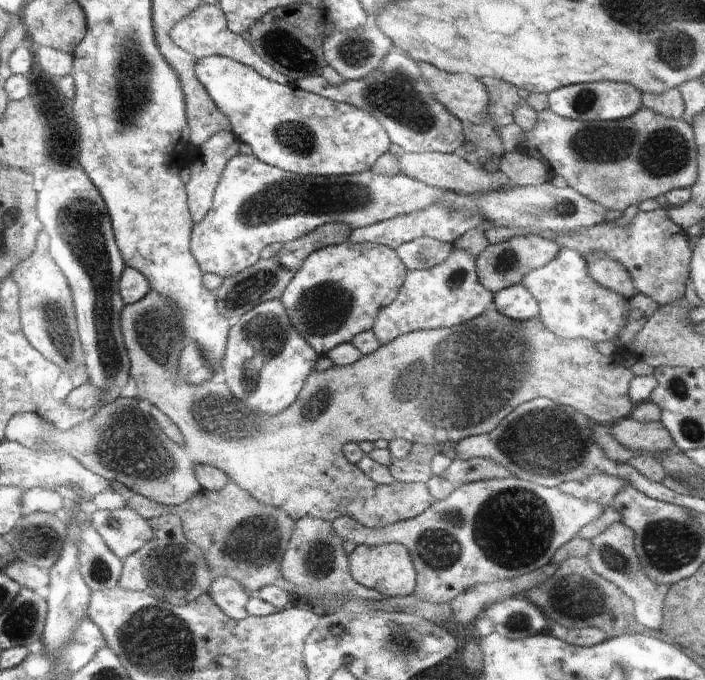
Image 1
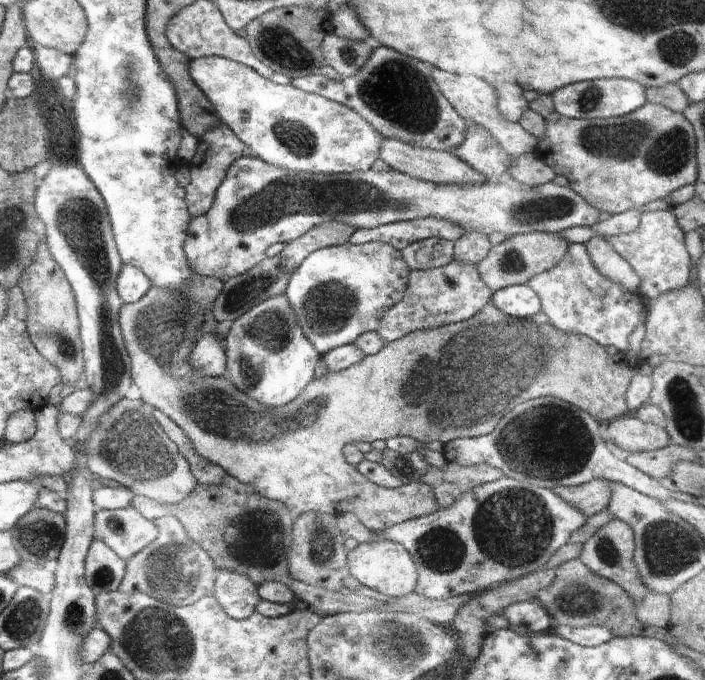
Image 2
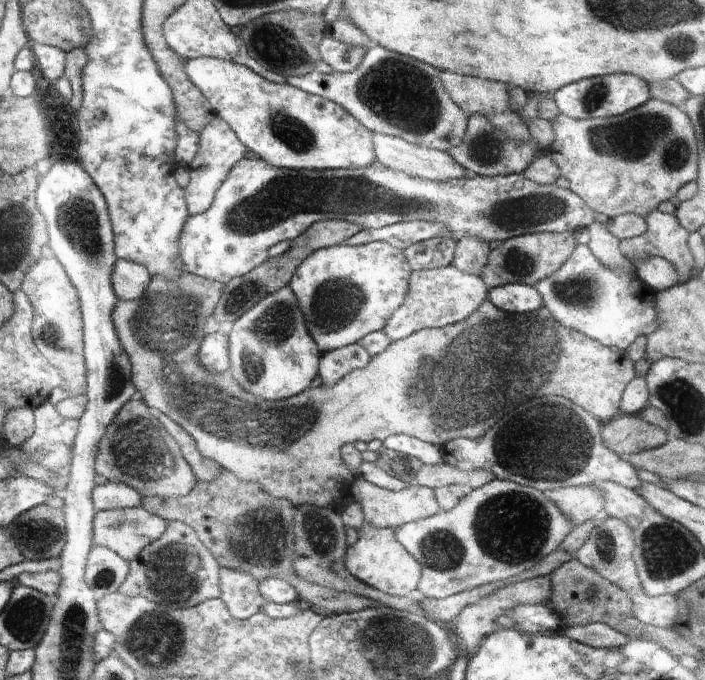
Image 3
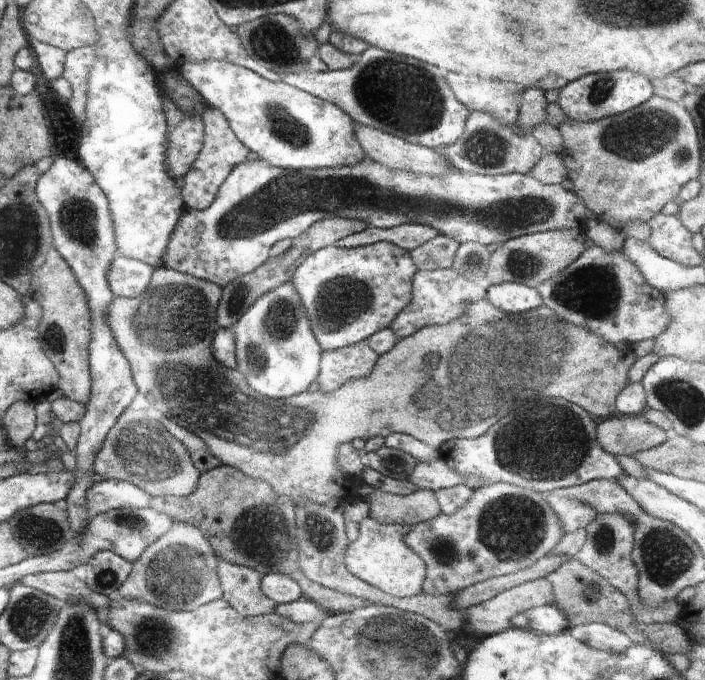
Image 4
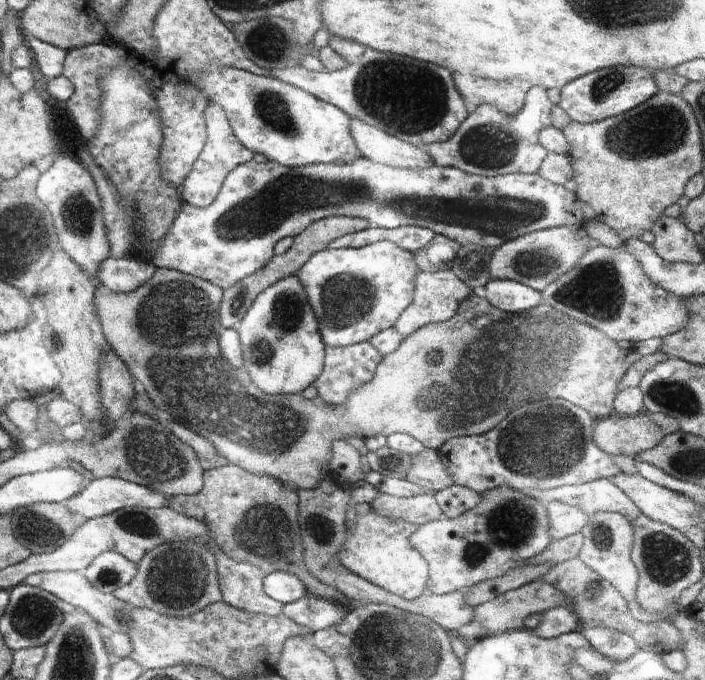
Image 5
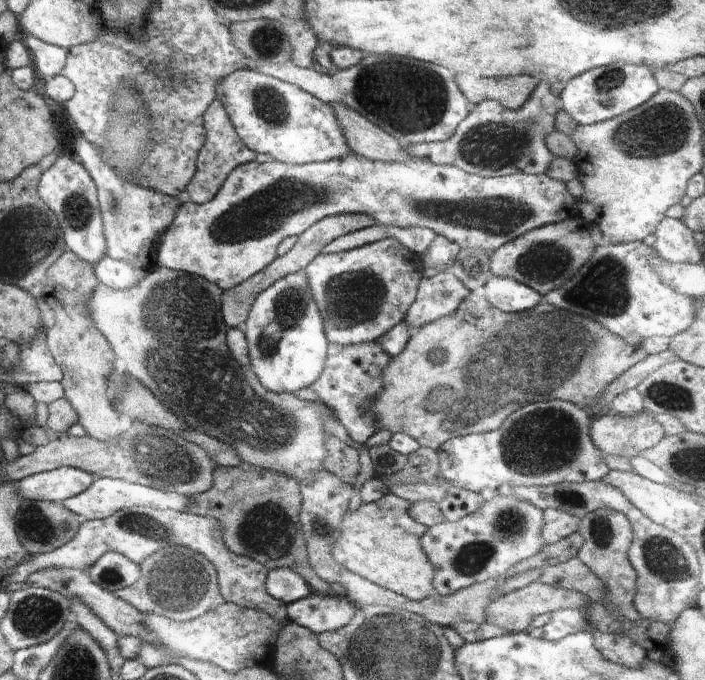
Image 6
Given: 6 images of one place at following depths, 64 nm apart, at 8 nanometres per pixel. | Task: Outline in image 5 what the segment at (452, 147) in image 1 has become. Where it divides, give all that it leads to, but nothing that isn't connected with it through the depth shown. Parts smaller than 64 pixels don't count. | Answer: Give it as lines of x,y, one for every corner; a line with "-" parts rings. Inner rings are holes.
366,48
362,57
355,63
348,64
344,69
336,71
310,71
298,66
294,69
271,71
273,76
285,84
300,88
307,94
332,104
342,110
349,119
357,119
372,127
378,128
388,135
403,142
422,147
431,143
447,142
456,133
460,124
468,117
470,108
465,105
452,86
450,72
420,60
382,54
372,48

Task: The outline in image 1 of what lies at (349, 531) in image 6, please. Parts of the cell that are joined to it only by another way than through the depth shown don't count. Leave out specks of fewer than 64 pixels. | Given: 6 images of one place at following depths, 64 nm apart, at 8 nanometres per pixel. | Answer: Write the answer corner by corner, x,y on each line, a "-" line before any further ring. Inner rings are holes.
382,544
382,546
358,546
350,556
350,574
352,578
368,588
378,590
384,596
410,596
416,584
416,570
408,550
400,544

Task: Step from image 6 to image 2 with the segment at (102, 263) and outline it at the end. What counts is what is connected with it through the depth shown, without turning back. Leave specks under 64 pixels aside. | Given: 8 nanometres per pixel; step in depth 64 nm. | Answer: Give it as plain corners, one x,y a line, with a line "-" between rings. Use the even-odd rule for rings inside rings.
122,264
116,278
116,290
123,304
138,302
152,286
148,276
135,266

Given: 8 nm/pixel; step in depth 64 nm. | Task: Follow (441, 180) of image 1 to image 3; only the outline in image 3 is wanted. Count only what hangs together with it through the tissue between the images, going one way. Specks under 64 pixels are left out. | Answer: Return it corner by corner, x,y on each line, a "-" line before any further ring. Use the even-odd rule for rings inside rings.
372,132
372,144
374,144
374,158
377,164
383,165
397,171
405,172
413,177
426,180
444,181
450,178
462,178
467,172
452,160
448,151
417,146
406,142
403,138

